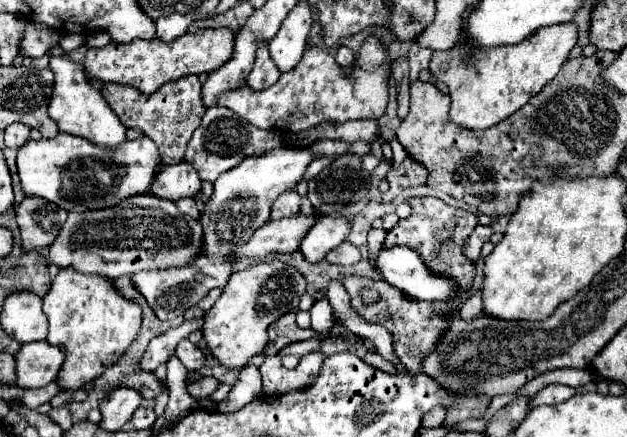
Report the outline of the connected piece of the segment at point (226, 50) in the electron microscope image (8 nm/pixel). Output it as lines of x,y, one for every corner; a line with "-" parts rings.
203,28
197,32
187,32
173,42
153,40
131,40
127,44
111,42
105,48
89,48
85,58
85,72
101,82
129,84
137,90
151,94
161,84
169,80
179,80
189,74
211,74
231,60
235,48
235,34
229,28

